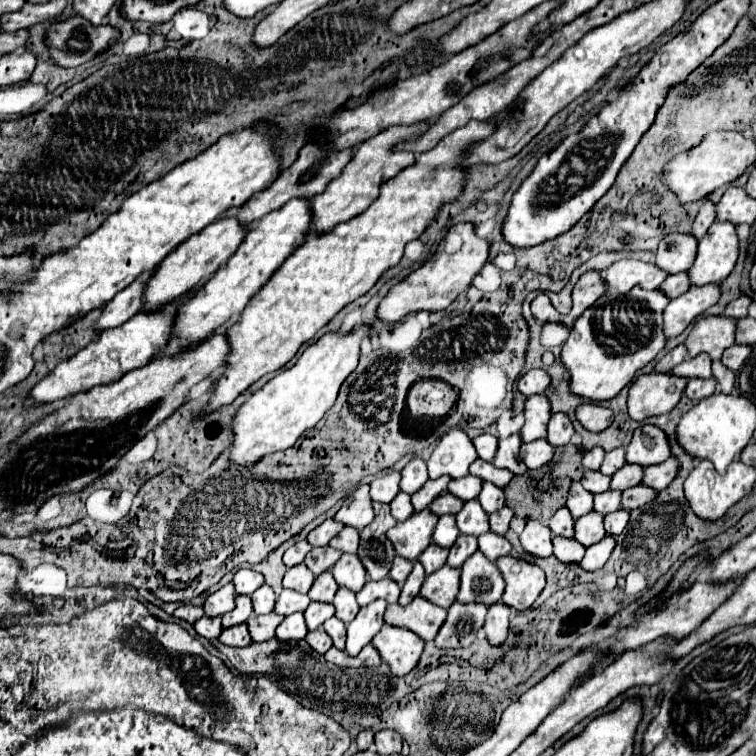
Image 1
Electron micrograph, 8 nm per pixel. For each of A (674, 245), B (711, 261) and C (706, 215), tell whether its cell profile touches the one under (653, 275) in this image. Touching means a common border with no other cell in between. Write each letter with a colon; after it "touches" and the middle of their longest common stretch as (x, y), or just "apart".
A: touches (661, 267)
B: apart
C: apart

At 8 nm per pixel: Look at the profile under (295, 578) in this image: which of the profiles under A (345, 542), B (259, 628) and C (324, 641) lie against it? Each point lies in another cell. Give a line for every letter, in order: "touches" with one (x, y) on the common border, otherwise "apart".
A: apart
B: apart
C: apart

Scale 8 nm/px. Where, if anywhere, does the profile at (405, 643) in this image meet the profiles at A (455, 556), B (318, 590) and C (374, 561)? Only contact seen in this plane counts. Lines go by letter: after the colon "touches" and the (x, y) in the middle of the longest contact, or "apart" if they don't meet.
A: apart
B: apart
C: apart

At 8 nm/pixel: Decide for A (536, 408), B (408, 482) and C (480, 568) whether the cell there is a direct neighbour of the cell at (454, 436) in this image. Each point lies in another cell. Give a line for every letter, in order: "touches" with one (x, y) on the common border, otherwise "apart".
A: apart
B: touches (427, 469)
C: apart

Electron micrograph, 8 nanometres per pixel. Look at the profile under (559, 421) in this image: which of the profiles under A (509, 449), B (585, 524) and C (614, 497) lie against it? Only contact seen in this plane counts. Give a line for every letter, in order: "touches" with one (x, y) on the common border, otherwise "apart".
A: apart
B: apart
C: apart

